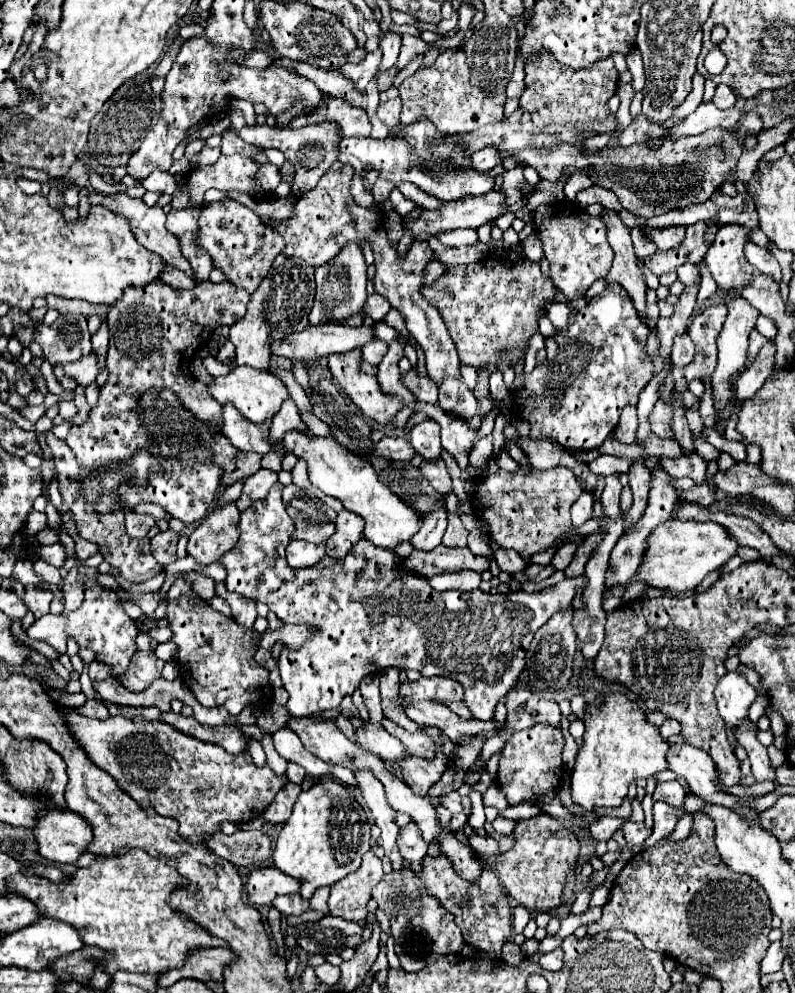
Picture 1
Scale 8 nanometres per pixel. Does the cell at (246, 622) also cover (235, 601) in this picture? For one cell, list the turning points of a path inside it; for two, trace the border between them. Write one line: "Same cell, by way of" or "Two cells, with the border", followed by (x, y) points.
Same cell, by way of (248, 621)

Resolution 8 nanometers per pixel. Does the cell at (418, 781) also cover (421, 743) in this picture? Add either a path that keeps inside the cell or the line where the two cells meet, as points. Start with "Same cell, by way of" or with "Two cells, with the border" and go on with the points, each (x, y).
Two cells, with the border (406, 755), (420, 756), (426, 759), (432, 759), (432, 757), (434, 757), (436, 746), (434, 745), (433, 739), (429, 738), (427, 732), (422, 731)

